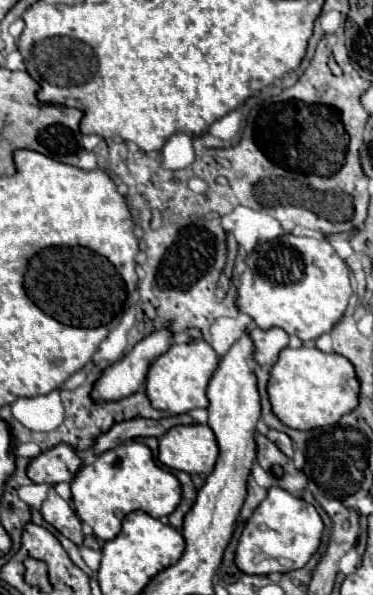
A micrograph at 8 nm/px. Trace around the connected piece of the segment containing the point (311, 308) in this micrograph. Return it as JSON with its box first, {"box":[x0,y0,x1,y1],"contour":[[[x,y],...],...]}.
{"box":[237,234,353,342],"contour":[[[283,234],[259,244],[247,260],[247,270],[239,278],[237,308],[253,318],[261,330],[273,326],[311,342],[329,332],[345,314],[353,294],[347,264],[335,254],[327,240]]]}

